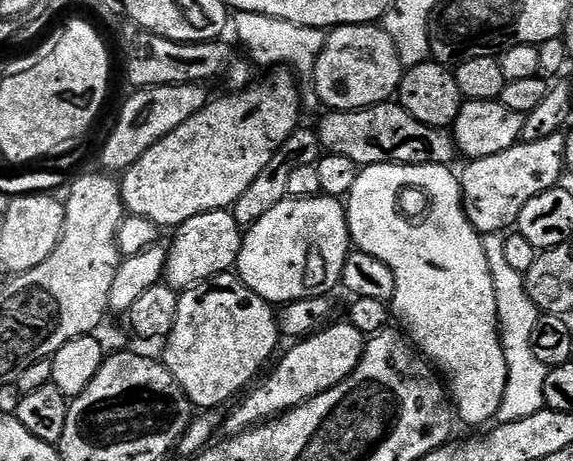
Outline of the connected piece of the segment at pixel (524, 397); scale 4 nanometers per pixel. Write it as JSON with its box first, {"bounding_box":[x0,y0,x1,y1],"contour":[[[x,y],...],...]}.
{"bounding_box":[482,231,548,423],"contour":[[[501,231],[482,236],[484,253],[488,257],[488,269],[492,273],[492,289],[496,297],[498,333],[504,349],[504,361],[508,365],[508,381],[497,418],[503,423],[511,423],[524,417],[532,417],[532,413],[546,407],[544,381],[548,369],[543,363],[536,361],[536,353],[532,353],[532,329],[540,312],[538,306],[528,297],[523,272],[508,265],[508,257],[504,253],[505,240],[506,235]]]}

